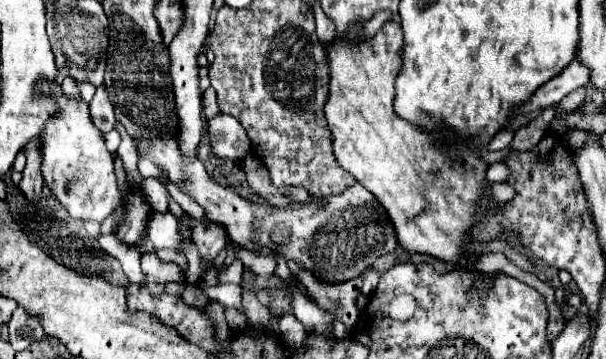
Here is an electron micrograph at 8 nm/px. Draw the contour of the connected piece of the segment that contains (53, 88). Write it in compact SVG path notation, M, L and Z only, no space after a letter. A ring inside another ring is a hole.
M38 80L34 94L48 96L58 104L58 112L46 122L40 132L40 154L42 154L42 176L52 194L60 204L78 220L98 220L110 216L122 202L122 194L116 186L114 158L104 144L102 132L90 120L88 104L78 96L68 96L58 82ZM94 154L96 156L82 156Z

